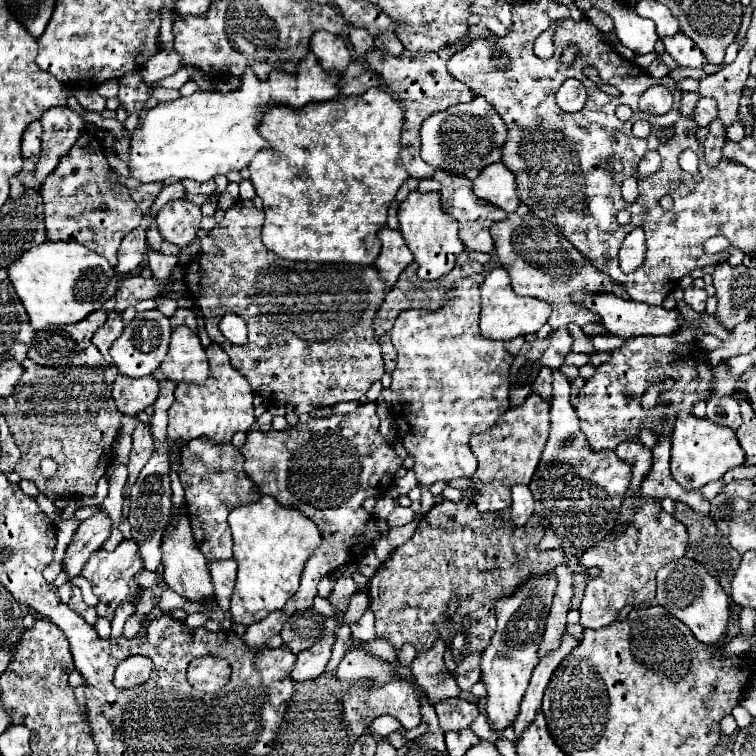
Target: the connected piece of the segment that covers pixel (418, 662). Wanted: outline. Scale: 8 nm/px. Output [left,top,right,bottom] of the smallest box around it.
[410,642,460,702]

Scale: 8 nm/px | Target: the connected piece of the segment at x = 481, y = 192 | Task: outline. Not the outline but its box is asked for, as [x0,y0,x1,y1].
[472,162,520,214]

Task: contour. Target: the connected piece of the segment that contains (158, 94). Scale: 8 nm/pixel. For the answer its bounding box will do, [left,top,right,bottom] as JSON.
[152,87,181,102]

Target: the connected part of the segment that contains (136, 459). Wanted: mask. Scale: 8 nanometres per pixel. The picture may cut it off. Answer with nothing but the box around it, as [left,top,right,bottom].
[124,422,154,500]

